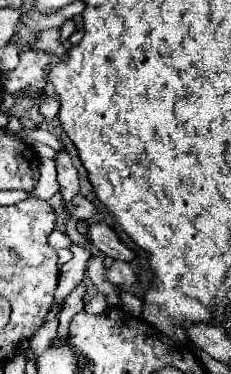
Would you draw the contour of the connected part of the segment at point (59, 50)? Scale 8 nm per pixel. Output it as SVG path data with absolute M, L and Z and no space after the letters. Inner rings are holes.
M50 29L39 33L37 40L32 44L32 49L39 51L47 51L58 58L66 55L66 49L59 42L60 31L58 29Z

